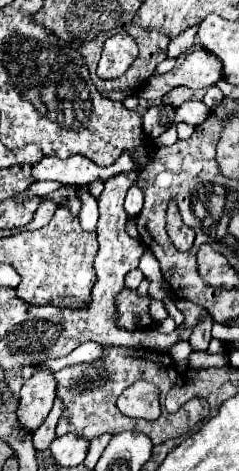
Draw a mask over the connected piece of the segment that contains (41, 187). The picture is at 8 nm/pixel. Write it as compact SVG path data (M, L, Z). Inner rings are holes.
M38 181L38 183L34 183L30 189L26 189L26 191L18 193L16 197L18 197L18 199L28 197L28 195L38 195L38 197L42 197L42 195L48 195L50 191L60 189L60 187L64 187L64 185L62 185L62 183L58 183L58 181Z

